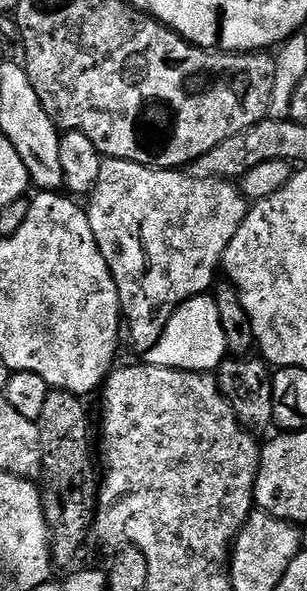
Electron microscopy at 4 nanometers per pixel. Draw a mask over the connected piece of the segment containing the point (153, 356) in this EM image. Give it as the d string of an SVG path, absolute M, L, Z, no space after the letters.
M215 296L192 297L174 311L166 323L158 343L147 350L149 365L161 365L167 369L181 369L187 373L212 373L229 356L228 332L222 327L222 315L218 311Z

